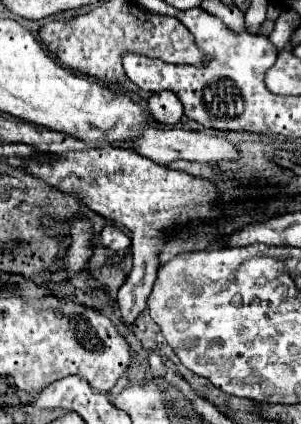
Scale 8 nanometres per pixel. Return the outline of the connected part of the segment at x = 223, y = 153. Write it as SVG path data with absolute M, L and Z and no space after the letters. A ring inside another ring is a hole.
M145 129L143 137L133 147L139 155L145 155L147 159L153 159L159 165L165 165L175 159L187 159L187 161L231 161L239 159L237 145L227 141L225 137L207 135L203 131L189 131L189 129Z

